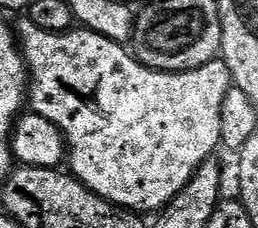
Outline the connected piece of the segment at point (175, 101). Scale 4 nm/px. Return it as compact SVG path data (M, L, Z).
M21 17L20 30L18 26L18 45L24 56L24 64L28 67L28 77L30 79L30 106L35 113L41 114L46 120L50 120L50 124L54 124L62 133L67 146L66 162L70 167L70 173L73 177L81 182L86 189L92 190L100 197L104 197L106 201L112 202L116 206L125 208L125 210L133 212L145 212L144 210L163 211L164 207L169 206L174 200L174 196L178 196L178 192L182 192L182 188L186 188L186 184L194 176L194 172L199 166L206 161L207 158L213 157L221 145L220 133L222 132L222 100L226 100L226 92L233 89L234 83L232 73L228 65L222 60L215 60L202 64L193 70L186 70L180 73L168 73L166 71L152 70L146 67L139 59L128 54L123 45L114 40L110 40L106 36L96 34L92 30L83 28L73 28L71 30L63 30L61 34L54 32L46 32L46 28L38 28L38 24L34 24L31 18Z

